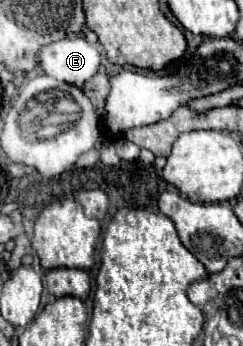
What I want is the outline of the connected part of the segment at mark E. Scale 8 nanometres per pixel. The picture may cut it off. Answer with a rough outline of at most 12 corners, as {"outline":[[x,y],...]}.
{"outline":[[81,36],[39,50],[47,76],[79,88],[99,70]]}

